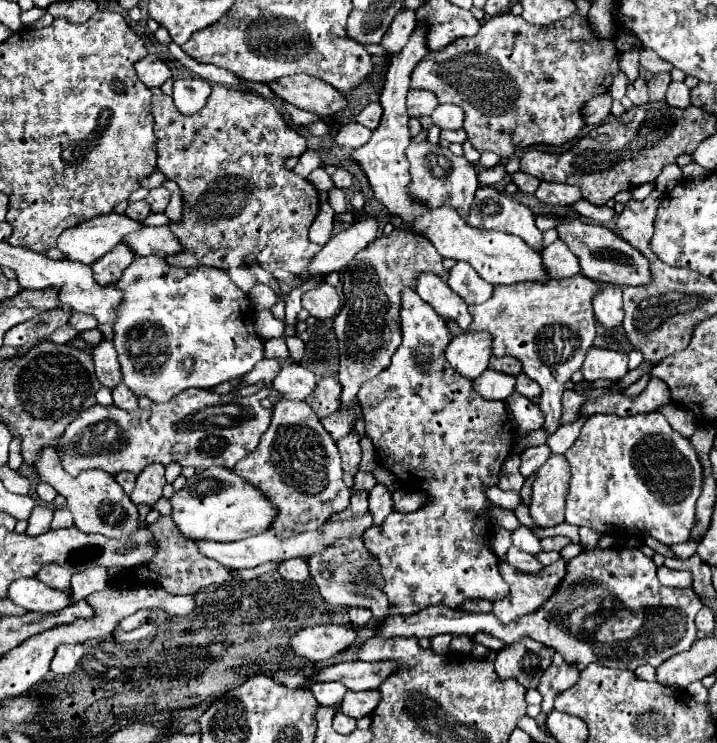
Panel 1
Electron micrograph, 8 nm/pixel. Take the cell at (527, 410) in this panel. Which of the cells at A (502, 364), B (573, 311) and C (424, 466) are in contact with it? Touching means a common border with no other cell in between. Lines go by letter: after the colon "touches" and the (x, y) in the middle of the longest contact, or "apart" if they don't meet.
A: apart
B: touches (542, 411)
C: touches (510, 417)

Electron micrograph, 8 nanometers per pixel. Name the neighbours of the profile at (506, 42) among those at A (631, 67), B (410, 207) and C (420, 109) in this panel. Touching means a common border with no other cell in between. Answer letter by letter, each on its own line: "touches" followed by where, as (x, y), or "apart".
A: touches (618, 63)
B: touches (414, 68)
C: touches (428, 90)

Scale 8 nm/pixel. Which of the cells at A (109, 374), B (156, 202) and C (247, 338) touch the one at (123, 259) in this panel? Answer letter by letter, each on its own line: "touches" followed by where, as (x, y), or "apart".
A: apart
B: apart
C: touches (124, 270)

